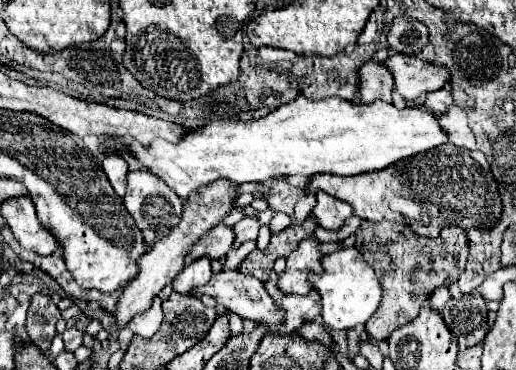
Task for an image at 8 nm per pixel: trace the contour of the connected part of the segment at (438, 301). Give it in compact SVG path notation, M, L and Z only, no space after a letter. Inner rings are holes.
M437 286L431 294L431 308L437 308L437 310L443 310L443 306L447 304L447 300L451 298L451 290L449 286Z

